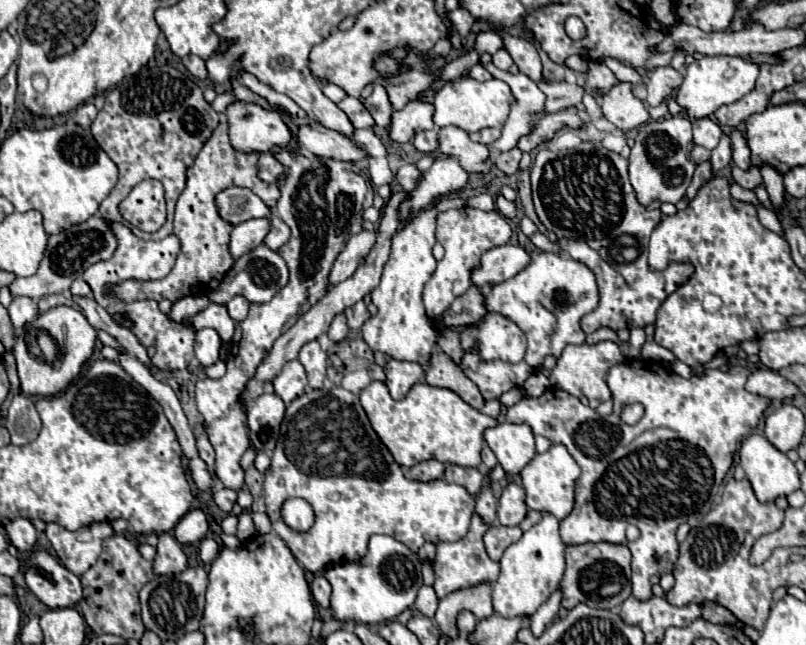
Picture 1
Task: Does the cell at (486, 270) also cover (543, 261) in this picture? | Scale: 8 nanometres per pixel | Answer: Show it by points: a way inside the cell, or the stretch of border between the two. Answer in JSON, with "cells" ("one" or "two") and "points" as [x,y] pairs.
{"cells":"two","points":[[494,285],[510,280],[510,278],[519,274],[530,262],[530,255]]}

